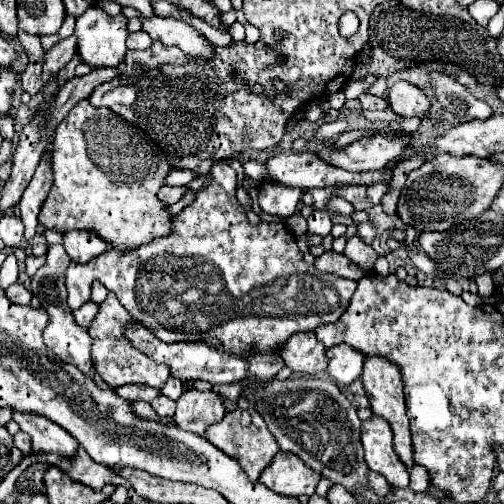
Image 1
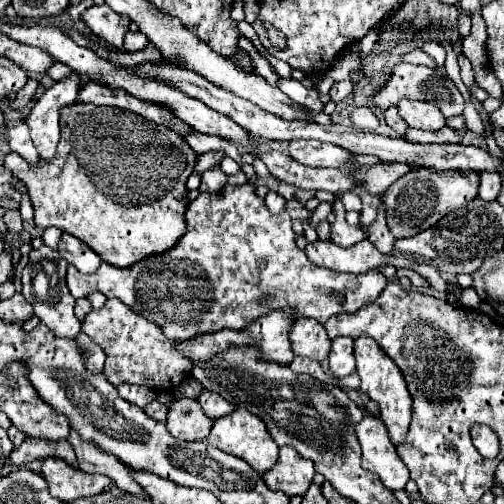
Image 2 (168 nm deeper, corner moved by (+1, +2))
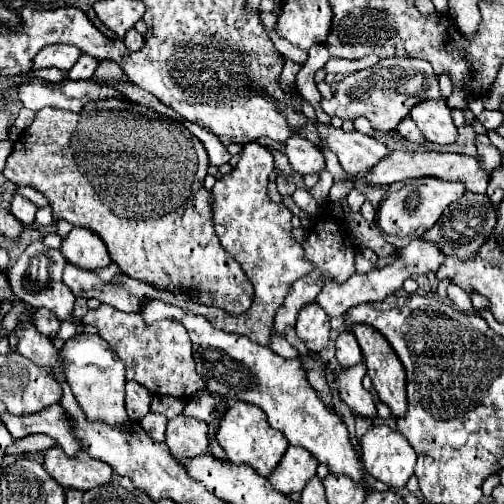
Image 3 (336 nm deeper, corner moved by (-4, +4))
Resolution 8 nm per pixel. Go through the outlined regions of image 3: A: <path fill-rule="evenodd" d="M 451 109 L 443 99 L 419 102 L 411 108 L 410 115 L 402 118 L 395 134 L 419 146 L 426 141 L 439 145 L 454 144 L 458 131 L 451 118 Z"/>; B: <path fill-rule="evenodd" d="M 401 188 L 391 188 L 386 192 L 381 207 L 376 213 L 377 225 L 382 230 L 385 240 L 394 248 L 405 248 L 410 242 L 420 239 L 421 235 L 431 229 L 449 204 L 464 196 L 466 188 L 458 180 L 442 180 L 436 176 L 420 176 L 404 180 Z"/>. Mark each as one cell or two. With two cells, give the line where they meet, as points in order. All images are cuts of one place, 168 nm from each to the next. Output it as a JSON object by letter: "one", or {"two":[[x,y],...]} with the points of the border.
{"A":{"two":[[410,115],[409,117],[426,140]]},"B":"one"}

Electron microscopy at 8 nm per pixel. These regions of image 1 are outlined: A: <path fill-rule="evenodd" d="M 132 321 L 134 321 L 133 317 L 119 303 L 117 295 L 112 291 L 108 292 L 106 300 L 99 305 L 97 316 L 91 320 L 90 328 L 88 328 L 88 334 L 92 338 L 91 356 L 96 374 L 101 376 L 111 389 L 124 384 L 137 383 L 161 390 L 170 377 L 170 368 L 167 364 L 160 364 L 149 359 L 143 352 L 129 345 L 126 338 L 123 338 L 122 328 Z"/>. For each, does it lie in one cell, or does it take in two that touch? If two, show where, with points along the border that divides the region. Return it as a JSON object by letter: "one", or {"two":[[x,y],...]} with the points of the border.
{"A":"one"}

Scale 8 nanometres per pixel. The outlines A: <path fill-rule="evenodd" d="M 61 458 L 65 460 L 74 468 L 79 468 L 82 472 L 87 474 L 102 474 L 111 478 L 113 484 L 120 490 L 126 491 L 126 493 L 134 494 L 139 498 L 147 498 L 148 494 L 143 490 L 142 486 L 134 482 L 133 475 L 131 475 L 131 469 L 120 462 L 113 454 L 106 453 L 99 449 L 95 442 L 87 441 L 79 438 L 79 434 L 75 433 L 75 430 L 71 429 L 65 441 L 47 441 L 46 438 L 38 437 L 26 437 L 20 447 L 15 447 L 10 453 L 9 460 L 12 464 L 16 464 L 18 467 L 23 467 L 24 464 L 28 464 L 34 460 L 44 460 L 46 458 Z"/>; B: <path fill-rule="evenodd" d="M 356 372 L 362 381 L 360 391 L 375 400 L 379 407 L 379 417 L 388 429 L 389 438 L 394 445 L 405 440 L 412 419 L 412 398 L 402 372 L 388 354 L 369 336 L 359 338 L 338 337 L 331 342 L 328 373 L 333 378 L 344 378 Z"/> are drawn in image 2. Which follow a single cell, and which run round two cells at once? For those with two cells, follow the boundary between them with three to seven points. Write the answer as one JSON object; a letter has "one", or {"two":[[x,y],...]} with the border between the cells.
{"A":{"two":[[65,441],[73,449],[79,467]]},"B":{"two":[[354,339],[353,355],[355,371]]}}

